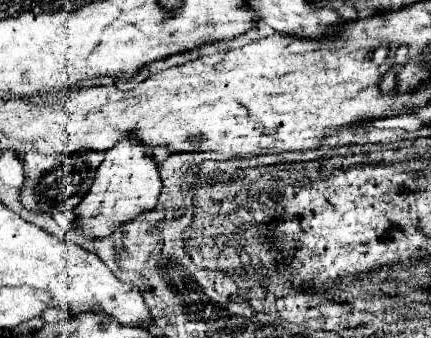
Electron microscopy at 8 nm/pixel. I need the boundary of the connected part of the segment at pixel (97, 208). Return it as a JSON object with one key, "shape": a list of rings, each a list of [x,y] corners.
{"shape":[[[124,134],[114,148],[106,152],[106,160],[98,166],[98,176],[84,196],[84,200],[76,206],[78,228],[88,236],[108,236],[122,222],[136,218],[140,212],[156,206],[158,194],[162,190],[162,178],[158,174],[158,164],[150,154],[146,154],[146,144],[142,144],[136,136]]]}

